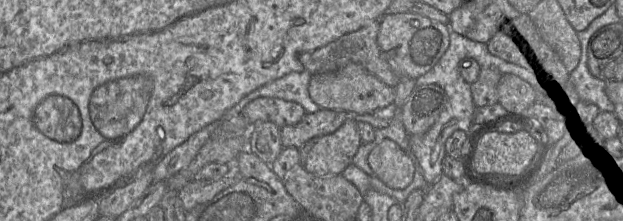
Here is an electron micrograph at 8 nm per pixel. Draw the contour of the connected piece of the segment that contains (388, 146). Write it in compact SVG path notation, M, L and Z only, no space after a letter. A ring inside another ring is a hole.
M384 139L369 153L367 162L375 175L389 188L404 189L413 180L411 157L390 139Z

